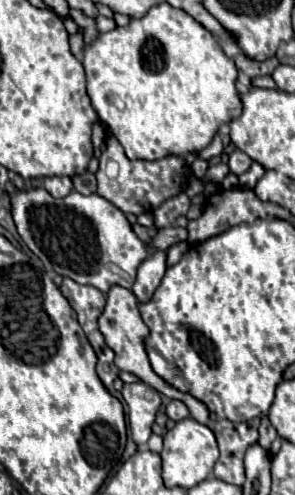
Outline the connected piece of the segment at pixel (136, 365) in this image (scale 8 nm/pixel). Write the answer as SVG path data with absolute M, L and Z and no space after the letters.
M112 286L112 288L108 290L108 294L106 294L106 308L104 308L104 312L100 314L100 318L98 318L98 328L100 328L100 332L102 332L104 340L106 340L106 344L114 350L114 354L116 354L116 360L114 360L114 362L116 362L116 366L118 366L120 370L126 370L126 372L136 374L142 382L148 382L150 386L154 386L160 394L164 394L164 396L168 396L168 398L182 400L182 402L188 406L190 416L192 416L194 420L198 420L198 422L202 422L202 424L208 424L208 422L210 422L210 420L208 420L208 410L206 410L206 406L202 406L202 402L198 402L196 398L190 398L190 394L178 394L178 390L170 390L170 386L166 386L166 382L162 382L162 378L158 378L158 376L150 370L150 362L148 362L146 350L144 350L144 346L142 346L142 338L146 338L148 328L146 328L146 324L144 324L142 318L140 318L138 300L136 300L136 296L134 296L132 290L122 288L122 286Z

